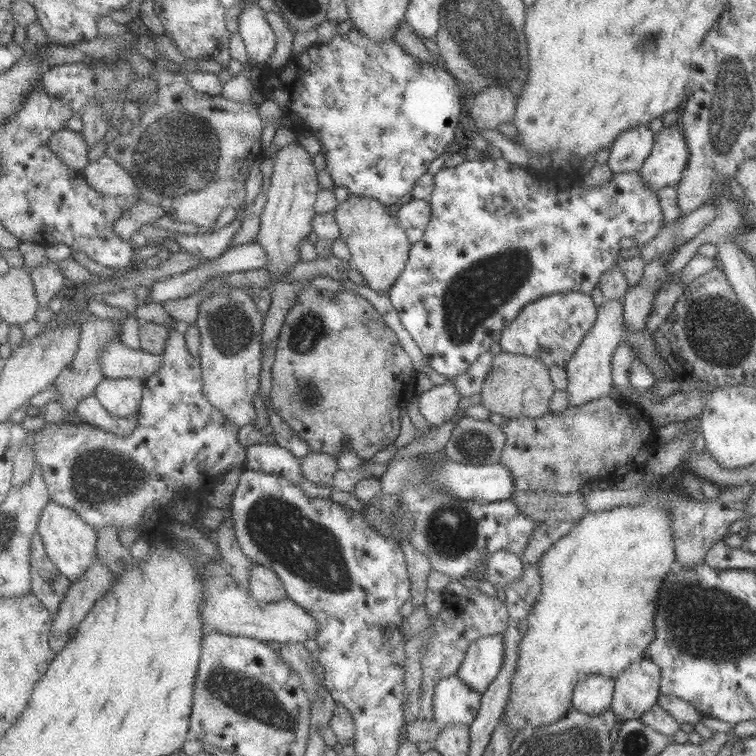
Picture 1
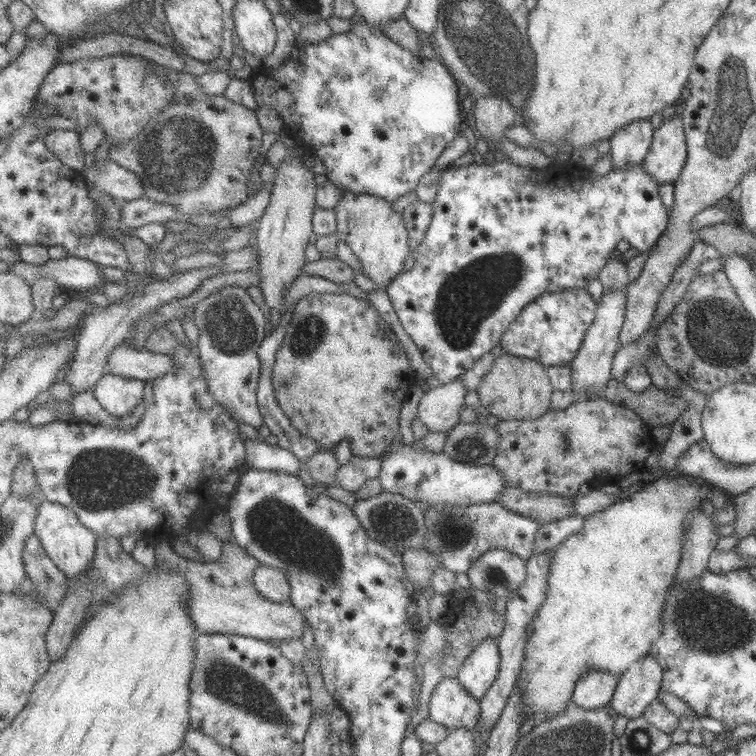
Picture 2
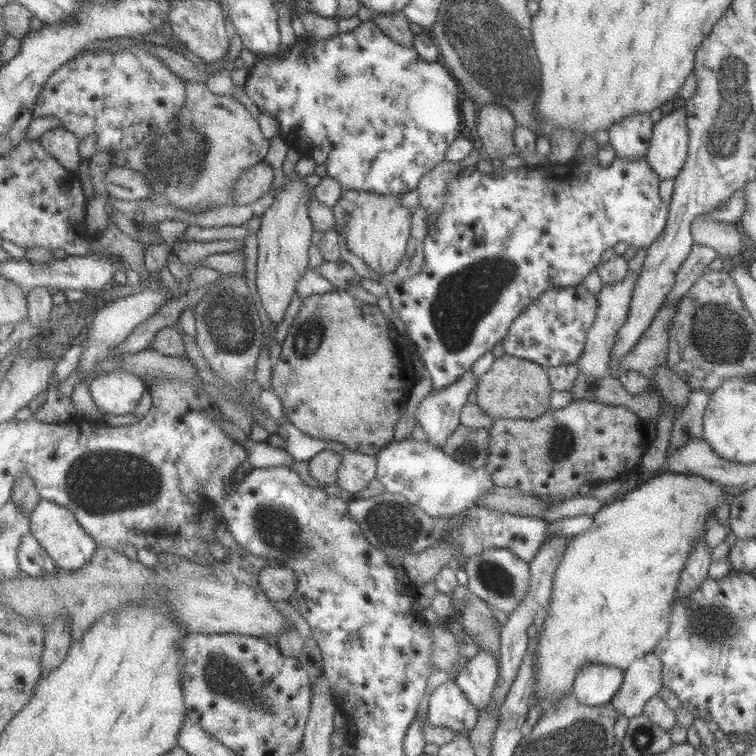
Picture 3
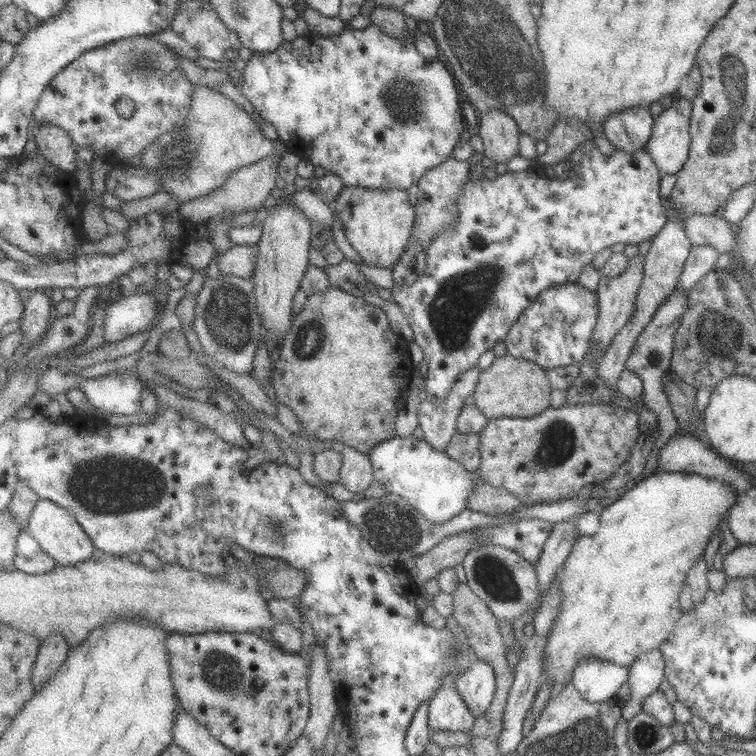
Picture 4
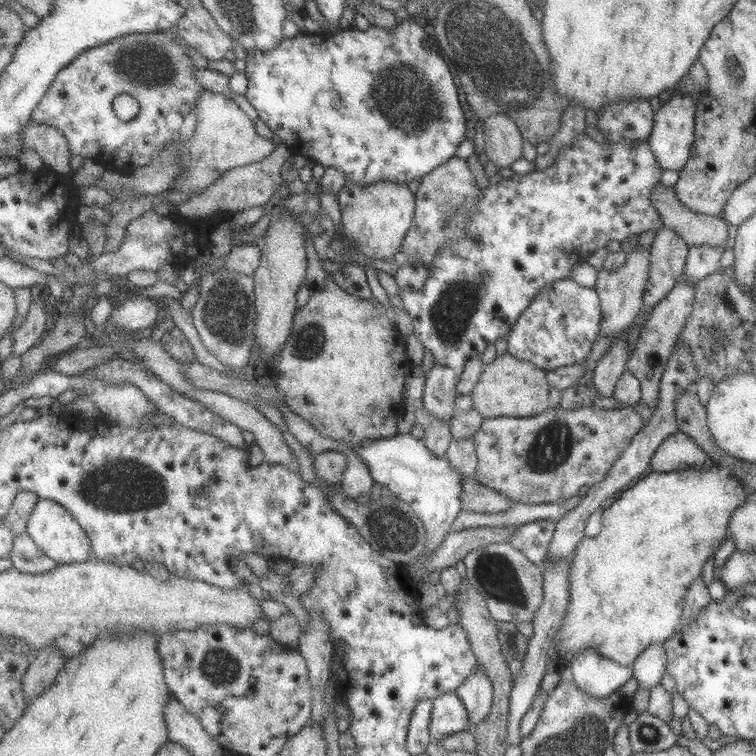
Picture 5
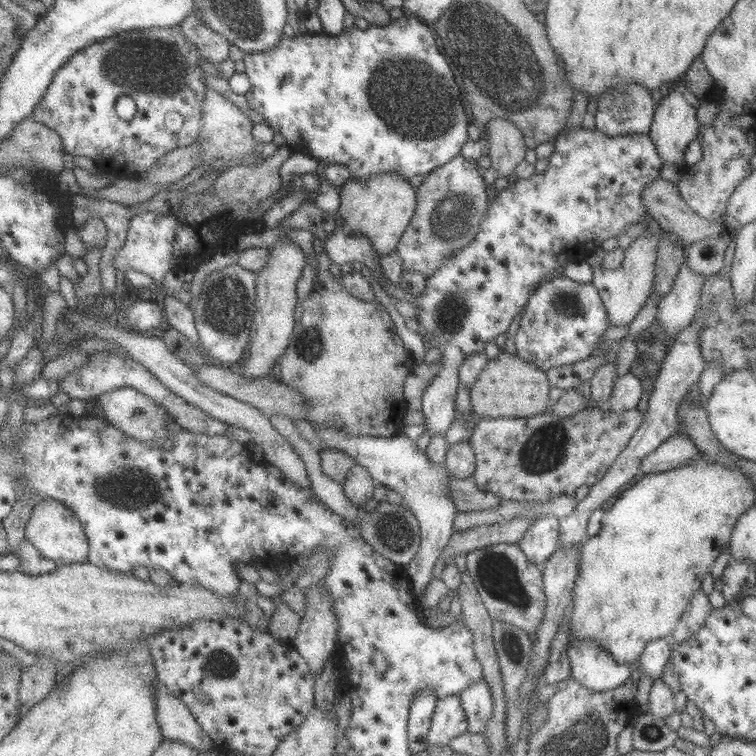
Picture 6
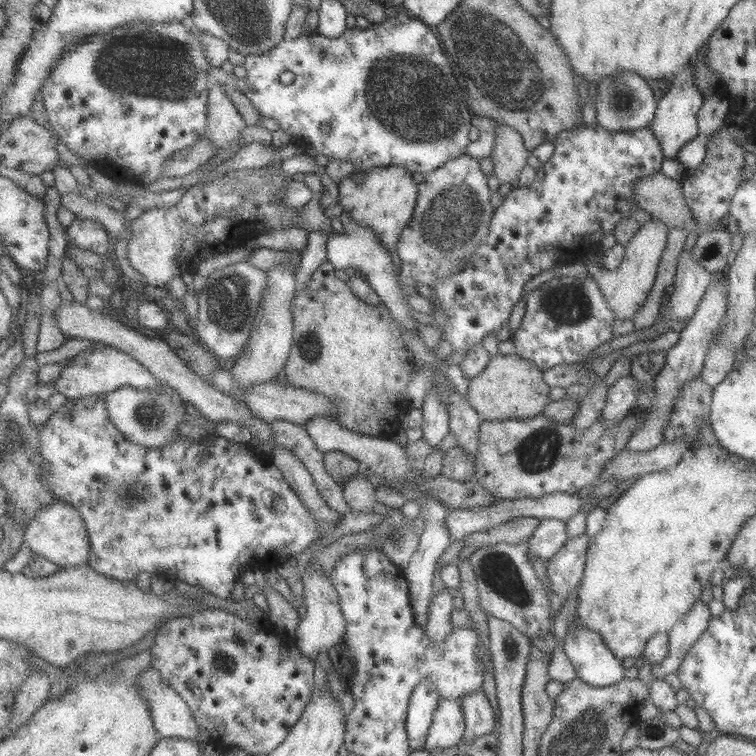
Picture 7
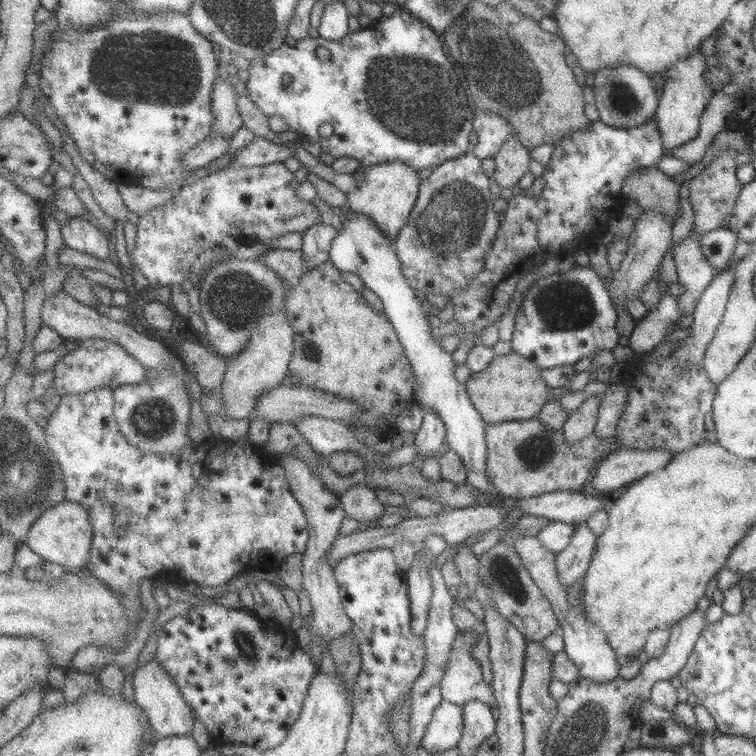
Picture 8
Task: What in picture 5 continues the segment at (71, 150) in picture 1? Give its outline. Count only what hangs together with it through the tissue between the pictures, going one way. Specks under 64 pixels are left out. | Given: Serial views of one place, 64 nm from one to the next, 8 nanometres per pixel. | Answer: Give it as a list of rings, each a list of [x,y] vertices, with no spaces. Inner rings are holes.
[[[31,121],[22,134],[22,149],[32,148],[44,166],[61,176],[71,173],[71,149],[67,137],[54,126]]]

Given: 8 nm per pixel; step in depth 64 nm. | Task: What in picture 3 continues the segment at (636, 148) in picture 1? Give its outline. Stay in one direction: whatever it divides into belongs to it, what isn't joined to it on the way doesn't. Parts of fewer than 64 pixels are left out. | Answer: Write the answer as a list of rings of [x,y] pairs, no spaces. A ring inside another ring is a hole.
[[[649,114],[629,115],[617,123],[610,124],[607,130],[608,144],[620,159],[637,159],[645,156],[651,136]]]

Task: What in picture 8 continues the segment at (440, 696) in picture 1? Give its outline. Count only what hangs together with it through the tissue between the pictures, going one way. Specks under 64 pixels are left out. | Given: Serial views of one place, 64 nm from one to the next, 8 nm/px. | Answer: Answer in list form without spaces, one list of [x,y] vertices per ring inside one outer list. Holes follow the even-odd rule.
[[[444,698],[434,712],[432,721],[422,738],[421,746],[434,755],[451,750],[458,746],[465,729],[464,706]]]

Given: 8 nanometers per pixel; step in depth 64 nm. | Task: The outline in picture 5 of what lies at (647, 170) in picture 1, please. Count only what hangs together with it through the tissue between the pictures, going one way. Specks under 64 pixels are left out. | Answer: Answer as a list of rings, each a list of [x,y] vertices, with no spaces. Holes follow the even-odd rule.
[[[678,90],[673,91],[669,100],[655,110],[654,130],[650,132],[646,141],[650,144],[650,149],[656,158],[655,162],[659,164],[661,170],[678,172],[689,159],[690,146],[694,141],[692,128],[695,122],[695,113],[695,100],[684,96]]]

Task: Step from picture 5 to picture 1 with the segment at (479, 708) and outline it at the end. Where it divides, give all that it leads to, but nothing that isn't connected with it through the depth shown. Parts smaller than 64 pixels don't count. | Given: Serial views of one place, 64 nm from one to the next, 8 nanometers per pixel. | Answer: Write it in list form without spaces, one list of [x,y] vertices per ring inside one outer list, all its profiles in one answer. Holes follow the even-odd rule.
[[[504,633],[483,637],[471,645],[457,675],[471,688],[484,693],[500,675],[506,652]]]

